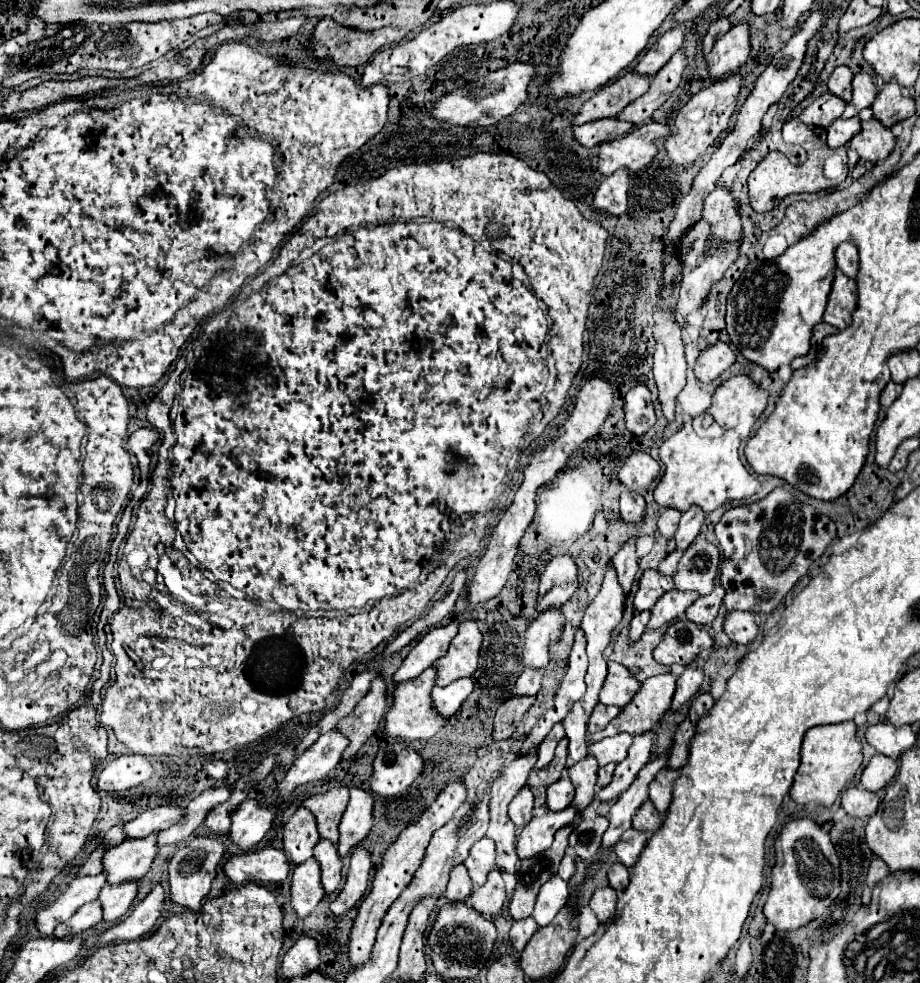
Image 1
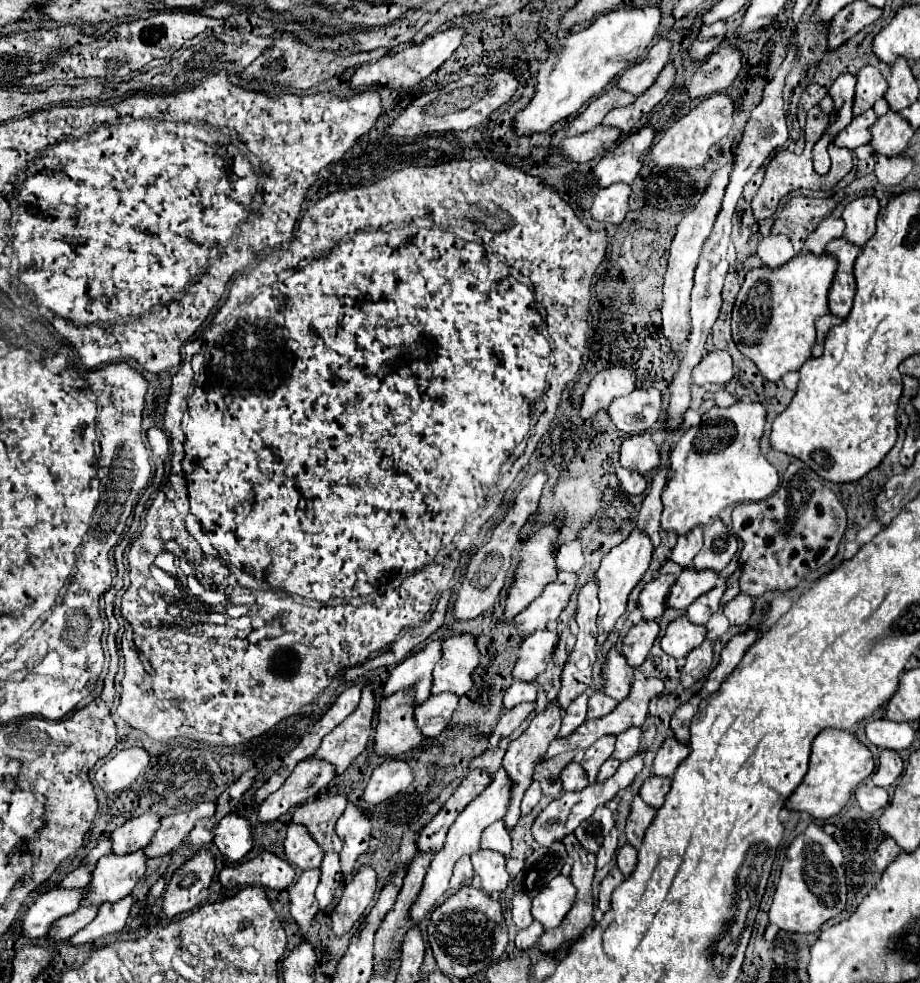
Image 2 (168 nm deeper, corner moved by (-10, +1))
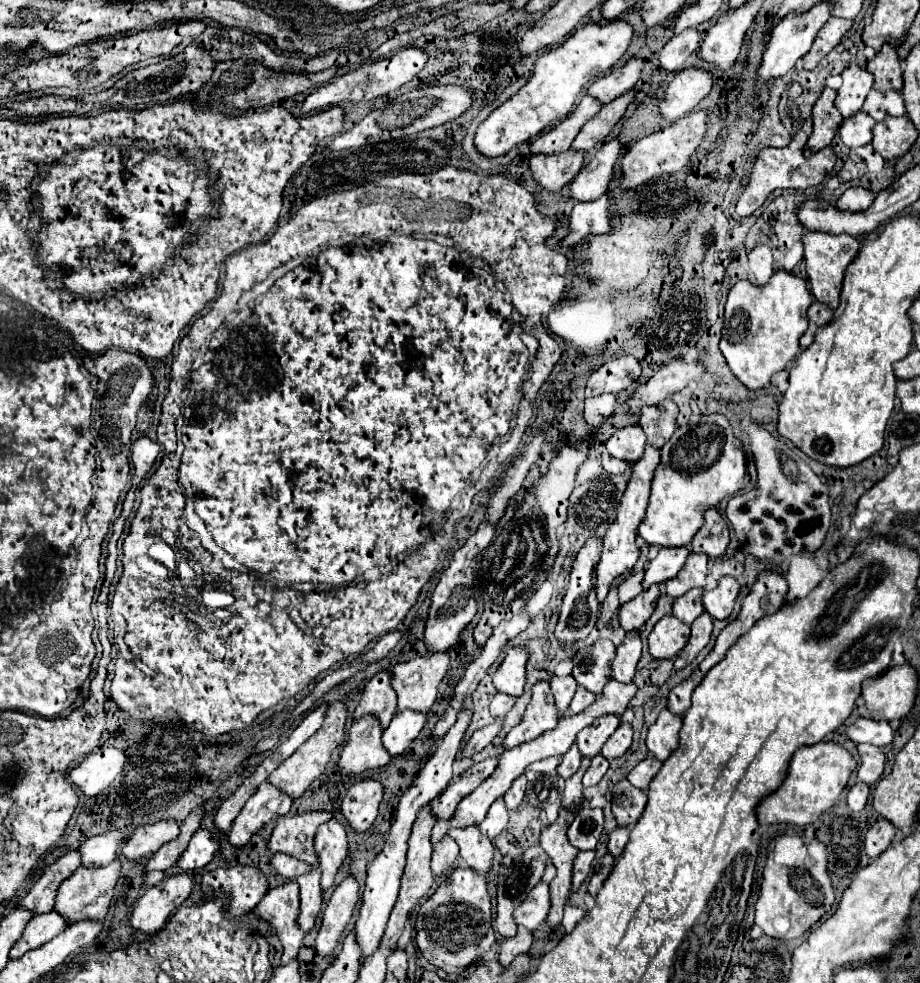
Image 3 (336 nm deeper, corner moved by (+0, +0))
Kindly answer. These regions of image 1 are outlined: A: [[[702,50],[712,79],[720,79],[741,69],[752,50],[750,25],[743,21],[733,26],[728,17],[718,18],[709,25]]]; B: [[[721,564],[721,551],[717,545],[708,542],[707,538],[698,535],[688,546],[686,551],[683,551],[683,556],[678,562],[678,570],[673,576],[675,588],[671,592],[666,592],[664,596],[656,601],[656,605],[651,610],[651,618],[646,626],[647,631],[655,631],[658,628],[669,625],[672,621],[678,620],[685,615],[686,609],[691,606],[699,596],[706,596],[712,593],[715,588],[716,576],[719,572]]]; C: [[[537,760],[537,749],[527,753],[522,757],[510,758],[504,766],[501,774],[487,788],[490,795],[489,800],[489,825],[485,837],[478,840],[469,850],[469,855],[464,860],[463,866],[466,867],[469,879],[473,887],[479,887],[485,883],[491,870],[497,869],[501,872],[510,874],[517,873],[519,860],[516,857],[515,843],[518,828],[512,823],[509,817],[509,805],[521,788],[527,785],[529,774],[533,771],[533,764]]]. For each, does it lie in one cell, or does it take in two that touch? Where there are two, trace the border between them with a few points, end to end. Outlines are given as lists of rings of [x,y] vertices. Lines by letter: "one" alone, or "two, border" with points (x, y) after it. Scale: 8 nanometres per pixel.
A: two, border (732, 25), (717, 40), (705, 55)
B: two, border (675, 587), (683, 591), (693, 590), (699, 595)
C: two, border (485, 838), (489, 838), (494, 845), (494, 864), (496, 868)

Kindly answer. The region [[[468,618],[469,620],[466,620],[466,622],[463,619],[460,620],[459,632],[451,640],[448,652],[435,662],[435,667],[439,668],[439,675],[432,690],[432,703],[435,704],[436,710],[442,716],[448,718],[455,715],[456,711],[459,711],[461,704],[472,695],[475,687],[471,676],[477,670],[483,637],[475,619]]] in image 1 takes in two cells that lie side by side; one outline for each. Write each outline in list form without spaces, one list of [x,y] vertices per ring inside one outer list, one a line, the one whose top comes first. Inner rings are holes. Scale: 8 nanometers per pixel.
[[[475,619],[460,620],[459,632],[451,640],[445,656],[435,662],[439,675],[435,686],[446,686],[457,678],[473,676],[477,670],[482,646],[482,632]]]
[[[472,677],[457,678],[446,686],[435,686],[432,690],[432,703],[444,717],[452,717],[459,711],[460,706],[474,691]]]

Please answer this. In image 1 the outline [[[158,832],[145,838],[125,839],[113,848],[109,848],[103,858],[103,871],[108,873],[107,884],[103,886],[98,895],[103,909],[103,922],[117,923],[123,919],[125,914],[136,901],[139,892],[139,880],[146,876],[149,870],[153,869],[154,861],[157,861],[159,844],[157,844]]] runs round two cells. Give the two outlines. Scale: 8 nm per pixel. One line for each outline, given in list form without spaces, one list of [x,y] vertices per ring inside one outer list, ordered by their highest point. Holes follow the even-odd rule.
[[[158,832],[145,838],[125,839],[109,848],[103,858],[103,871],[108,873],[107,883],[119,884],[127,880],[141,880],[157,861]]]
[[[127,880],[119,884],[105,884],[98,895],[103,909],[103,922],[117,923],[136,901],[139,892],[138,880]]]

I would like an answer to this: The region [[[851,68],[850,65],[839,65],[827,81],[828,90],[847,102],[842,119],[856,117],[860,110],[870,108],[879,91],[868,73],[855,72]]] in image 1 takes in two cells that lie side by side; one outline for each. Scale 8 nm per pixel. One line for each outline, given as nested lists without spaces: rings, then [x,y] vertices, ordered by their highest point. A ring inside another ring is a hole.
[[[839,65],[827,81],[828,90],[833,92],[835,96],[843,98],[845,102],[848,102],[852,99],[852,80],[854,79],[855,70],[850,70],[852,66],[850,65]]]
[[[856,71],[852,80],[853,96],[847,102],[841,118],[850,119],[856,117],[860,113],[860,110],[870,108],[879,91],[876,86],[875,81],[872,80],[868,73]]]

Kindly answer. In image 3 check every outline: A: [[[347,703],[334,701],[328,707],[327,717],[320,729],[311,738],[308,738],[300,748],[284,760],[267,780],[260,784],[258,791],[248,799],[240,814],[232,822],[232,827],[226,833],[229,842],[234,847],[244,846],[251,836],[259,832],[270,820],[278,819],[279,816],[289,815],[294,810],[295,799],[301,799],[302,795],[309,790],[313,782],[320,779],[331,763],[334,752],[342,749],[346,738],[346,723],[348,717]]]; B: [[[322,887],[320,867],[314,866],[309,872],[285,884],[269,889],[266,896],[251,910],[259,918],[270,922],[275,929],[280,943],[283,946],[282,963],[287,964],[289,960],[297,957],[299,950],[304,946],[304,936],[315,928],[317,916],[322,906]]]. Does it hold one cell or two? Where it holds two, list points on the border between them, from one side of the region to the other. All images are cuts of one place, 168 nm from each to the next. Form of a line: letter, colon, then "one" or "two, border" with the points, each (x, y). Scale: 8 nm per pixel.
A: two, border (267, 780), (281, 791), (294, 799)
B: two, border (297, 879), (299, 914), (296, 917), (296, 923), (305, 933)

